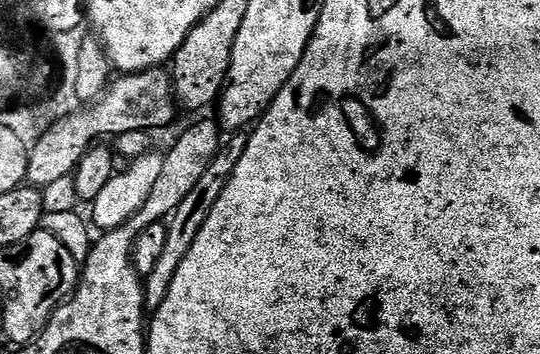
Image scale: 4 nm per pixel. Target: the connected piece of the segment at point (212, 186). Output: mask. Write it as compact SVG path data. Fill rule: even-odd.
M242 131L231 134L229 143L221 146L219 152L216 153L215 159L212 160L210 167L206 169L205 175L199 179L197 186L193 188L167 222L168 231L165 250L162 251L161 261L157 262L154 267L153 274L144 279L144 303L145 308L155 311L162 305L163 299L170 289L170 283L173 282L174 275L177 274L178 267L182 265L182 261L186 259L186 254L193 247L198 232L202 229L202 224L206 223L209 218L210 211L214 209L214 204L225 190L226 183L232 178L234 167L237 166L238 160L242 159L245 154L245 148L248 145L249 136Z

